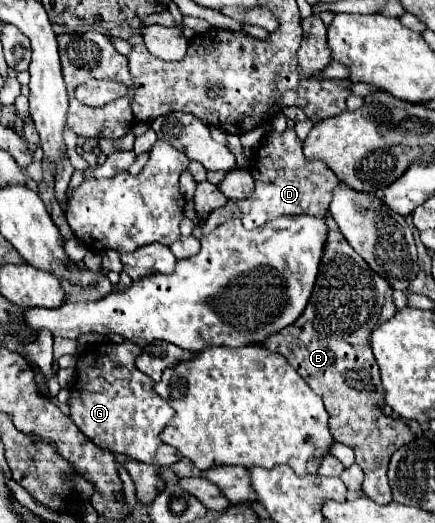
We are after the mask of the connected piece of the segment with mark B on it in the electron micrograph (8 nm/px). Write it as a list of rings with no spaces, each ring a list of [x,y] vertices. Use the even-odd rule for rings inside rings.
[[[329,231],[311,301],[295,325],[273,333],[263,343],[265,349],[281,353],[323,399],[329,413],[329,431],[335,441],[355,451],[355,463],[365,473],[363,493],[375,503],[393,501],[387,481],[389,459],[399,447],[415,439],[405,423],[383,415],[383,385],[371,351],[371,331],[395,313],[391,285],[371,271],[339,231]]]

